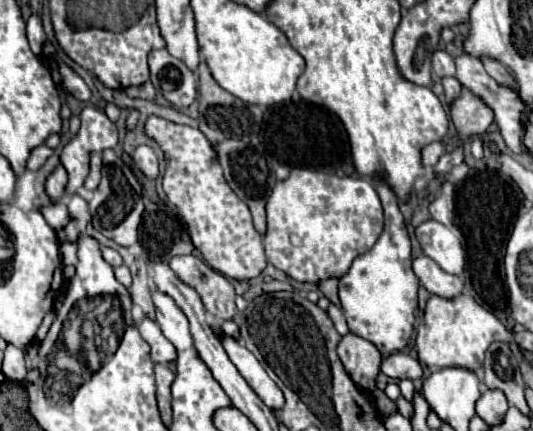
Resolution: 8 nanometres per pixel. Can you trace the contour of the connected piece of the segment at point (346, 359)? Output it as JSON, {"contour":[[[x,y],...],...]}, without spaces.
{"contour":[[[346,334],[338,344],[338,356],[354,384],[370,394],[376,388],[376,376],[382,366],[382,354],[378,348],[356,334]]]}

